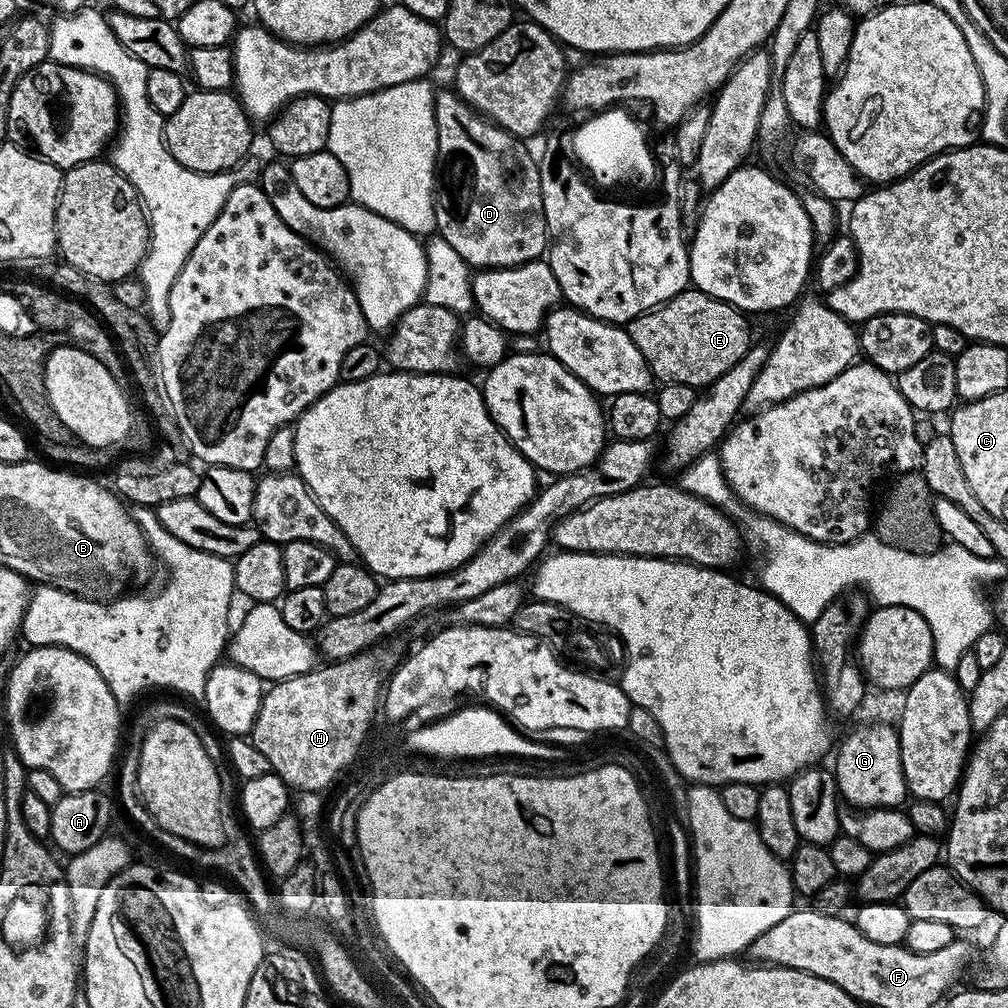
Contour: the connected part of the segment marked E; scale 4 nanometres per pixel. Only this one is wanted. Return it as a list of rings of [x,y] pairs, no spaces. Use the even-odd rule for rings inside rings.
[[[689,286],[665,304],[634,318],[626,327],[657,381],[682,382],[700,390],[722,378],[753,346],[748,320],[749,317],[734,305]]]

